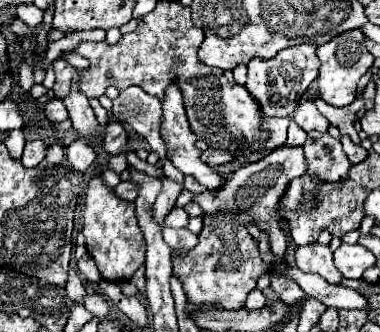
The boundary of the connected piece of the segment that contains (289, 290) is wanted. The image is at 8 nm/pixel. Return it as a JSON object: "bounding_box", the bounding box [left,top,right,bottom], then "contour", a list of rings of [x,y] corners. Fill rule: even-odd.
{"bounding_box":[270,274,307,305],"contour":[[[272,274],[270,287],[287,305],[300,304],[307,299],[301,288],[291,278],[283,274]]]}

